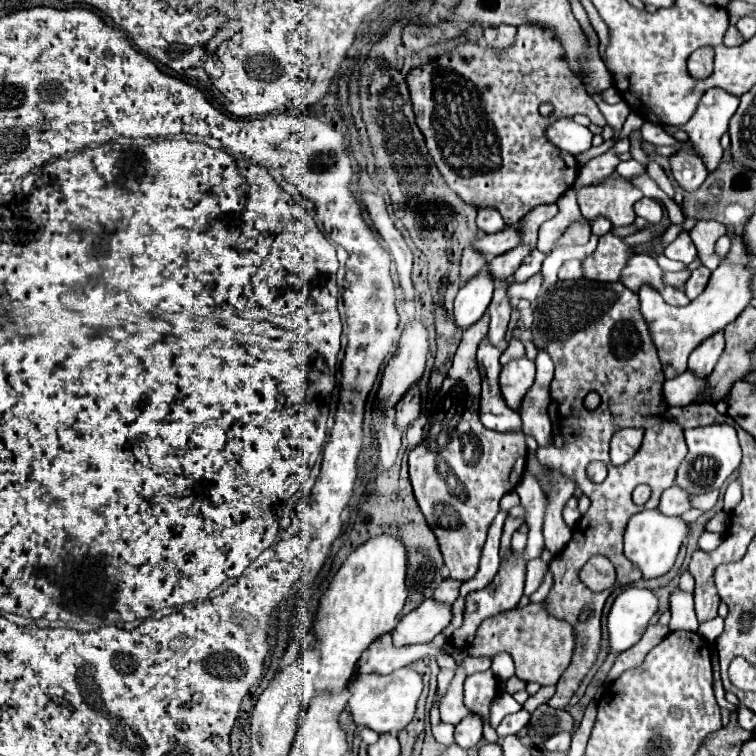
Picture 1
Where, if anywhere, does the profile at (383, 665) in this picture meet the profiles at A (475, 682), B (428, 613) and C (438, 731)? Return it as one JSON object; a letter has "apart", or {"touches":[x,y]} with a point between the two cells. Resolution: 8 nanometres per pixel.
{"A":"apart","B":{"touches":[405,645]},"C":"apart"}

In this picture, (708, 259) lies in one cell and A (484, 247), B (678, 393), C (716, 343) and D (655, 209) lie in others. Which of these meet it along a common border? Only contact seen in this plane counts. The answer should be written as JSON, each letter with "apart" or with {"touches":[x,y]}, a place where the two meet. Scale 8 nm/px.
{"A":"apart","B":"apart","C":"apart","D":"apart"}

